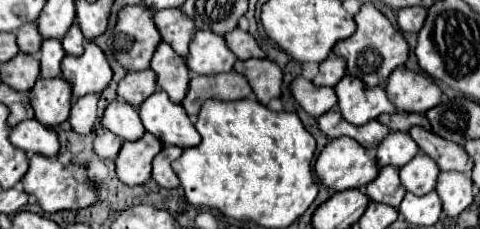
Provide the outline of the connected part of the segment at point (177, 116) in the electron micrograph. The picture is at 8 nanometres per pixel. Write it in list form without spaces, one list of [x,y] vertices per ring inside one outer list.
[[[163,91],[153,93],[145,103],[141,103],[139,115],[145,131],[155,135],[163,145],[189,149],[201,141],[197,129],[185,115],[185,109],[175,105],[167,95],[163,95]]]

